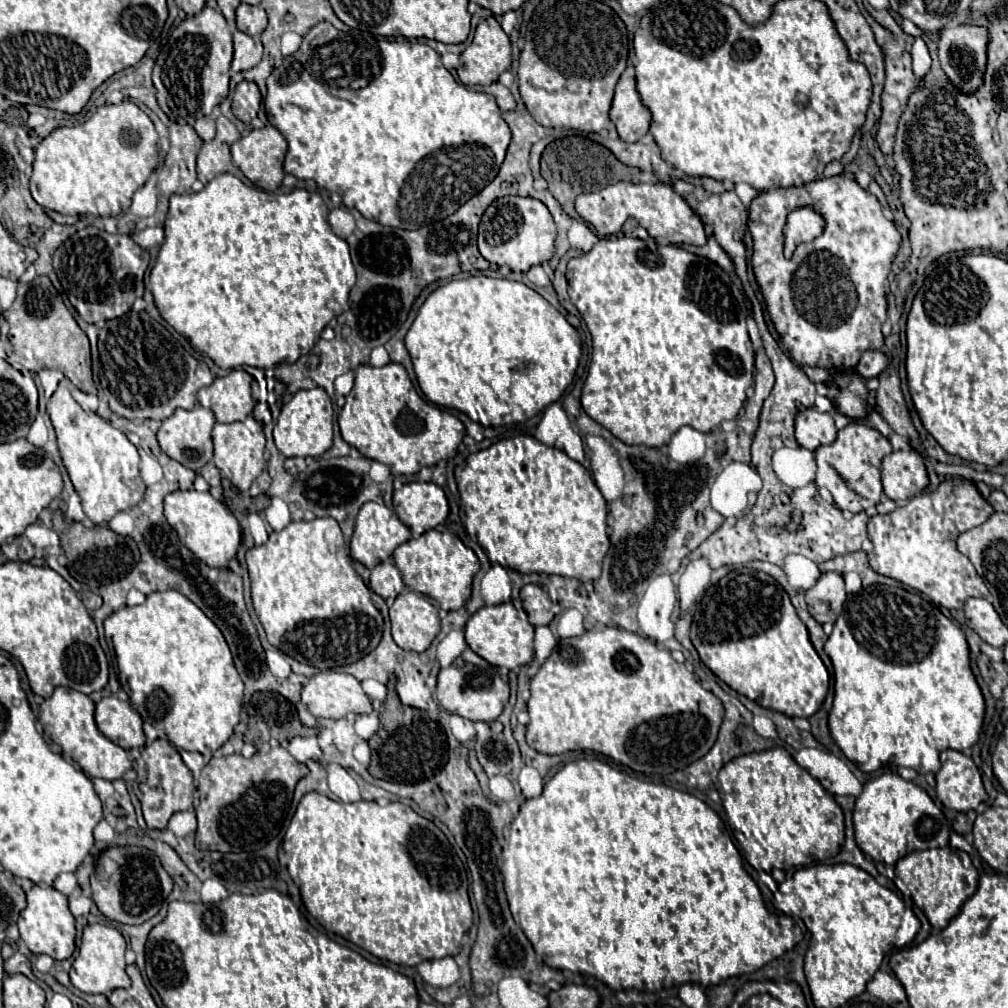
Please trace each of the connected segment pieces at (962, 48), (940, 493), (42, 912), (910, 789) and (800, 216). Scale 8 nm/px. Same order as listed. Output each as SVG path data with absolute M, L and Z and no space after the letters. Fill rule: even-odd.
M948 24L940 30L938 36L938 58L948 82L964 92L972 94L984 84L984 66L986 66L986 48L988 48L988 28L972 24Z
M966 478L944 480L938 488L920 492L894 512L870 518L868 534L874 544L874 550L868 554L870 566L878 574L890 576L922 594L928 594L934 604L948 610L962 608L972 596L986 598L988 588L976 574L972 562L958 552L956 538L960 532L980 526L992 512L994 508L982 498L974 482Z
M32 886L26 892L26 908L20 912L18 930L20 938L34 954L48 954L54 960L66 960L74 952L74 938L76 938L74 916L68 908L66 896L52 886Z
M886 772L874 780L868 780L862 786L862 794L856 798L856 804L854 804L854 836L860 850L868 854L872 860L884 862L884 864L896 864L900 858L904 858L904 854L910 854L912 850L948 846L950 824L926 790L922 790L914 782L902 780L900 774L896 772Z
M800 206L788 214L784 226L784 256L790 258L798 244L812 242L824 232L824 218L810 206Z

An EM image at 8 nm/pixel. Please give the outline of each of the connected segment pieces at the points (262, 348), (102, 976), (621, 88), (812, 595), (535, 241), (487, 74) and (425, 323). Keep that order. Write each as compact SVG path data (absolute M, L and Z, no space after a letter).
M220 174L212 182L204 186L202 192L196 194L172 194L170 210L164 220L166 240L160 248L156 264L150 272L150 290L154 294L154 302L162 314L162 318L182 336L186 336L200 352L212 358L220 368L238 368L238 366L256 366L256 368L272 368L280 362L296 362L300 356L308 354L312 346L318 342L324 326L339 314L350 309L349 294L356 282L356 272L350 260L346 240L338 238L328 224L328 208L320 194L308 190L292 190L290 194L270 194L260 188L246 186L232 174Z
M104 924L86 926L84 934L82 934L80 952L78 952L74 966L70 970L70 982L84 994L104 994L104 996L108 996L116 988L128 988L130 978L124 972L124 968L126 968L124 952L126 952L126 940L116 928L110 928L110 926L104 926Z
M634 76L620 78L620 82L616 86L610 118L616 124L618 134L624 142L638 142L648 132L652 114L640 102L640 94L636 90Z
M836 572L820 574L818 582L806 592L808 612L820 624L834 622L842 610L844 600L846 600L844 578Z
M502 196L496 198L484 212L480 220L480 232L478 232L478 250L480 254L496 264L496 266L508 266L514 272L528 272L534 264L546 264L556 248L556 226L552 220L552 214L548 212L546 204L528 198L528 196Z
M494 16L482 20L476 28L474 40L472 44L460 54L460 62L462 68L458 68L458 78L462 80L462 84L466 86L476 86L476 84L492 84L498 80L498 76L510 68L512 64L512 48L510 48L510 40L504 34L502 26L496 22Z
M488 276L452 280L436 288L406 334L406 348L424 396L438 406L464 412L484 427L524 422L556 402L572 382L582 354L576 328L536 290L516 280Z

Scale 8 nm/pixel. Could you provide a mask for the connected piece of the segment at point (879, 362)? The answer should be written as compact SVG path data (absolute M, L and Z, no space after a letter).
M866 350L856 366L856 370L864 376L864 378L876 378L888 364L888 356L880 350Z

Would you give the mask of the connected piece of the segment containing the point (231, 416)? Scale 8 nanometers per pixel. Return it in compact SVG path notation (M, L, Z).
M232 370L224 378L216 378L214 384L201 388L198 402L208 402L216 416L216 422L238 422L252 414L254 398L250 394L252 376L244 370Z

